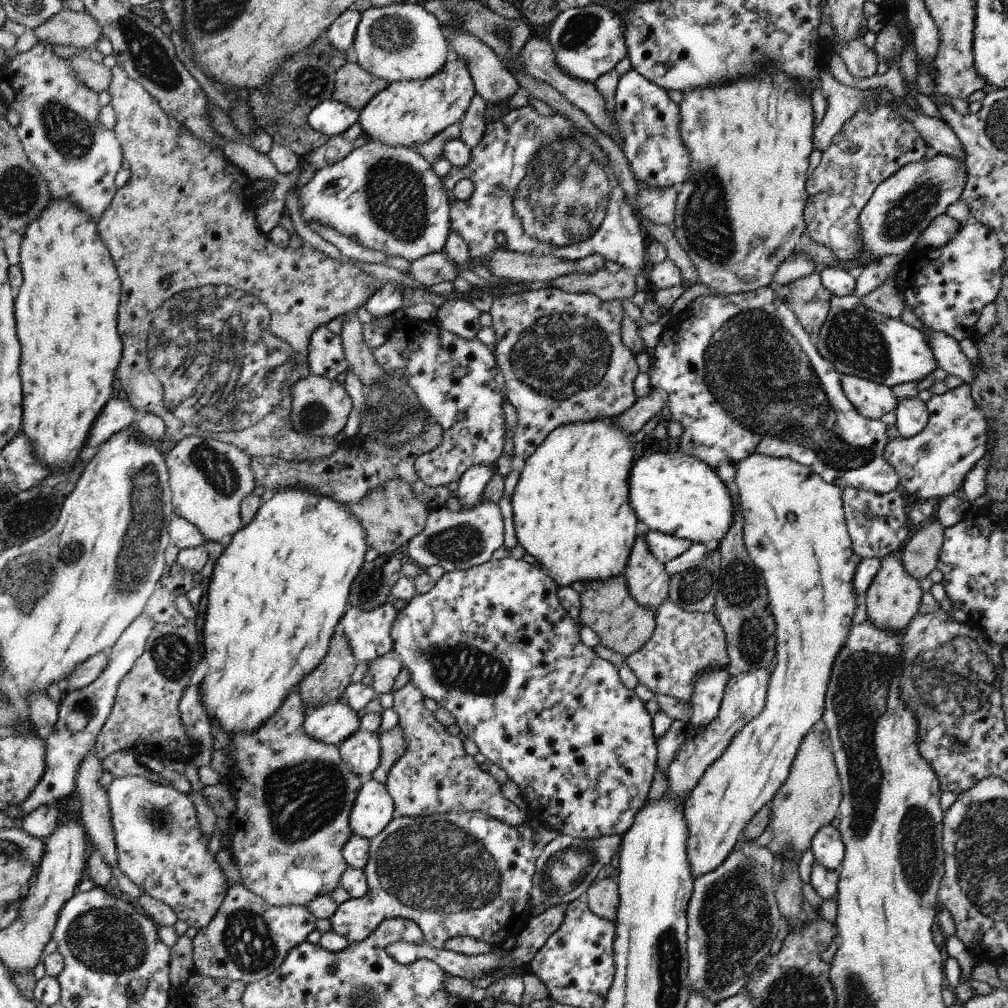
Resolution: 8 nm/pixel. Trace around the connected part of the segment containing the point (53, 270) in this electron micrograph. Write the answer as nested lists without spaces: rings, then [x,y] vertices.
[[[52,199],[50,204],[39,214],[36,222],[28,226],[28,232],[24,232],[24,240],[20,244],[20,270],[24,276],[22,288],[16,296],[16,328],[20,328],[20,344],[22,344],[22,360],[20,360],[20,378],[22,378],[22,392],[24,392],[24,426],[22,434],[26,435],[33,444],[33,452],[36,452],[36,460],[44,463],[51,472],[58,467],[74,463],[79,458],[80,451],[86,446],[91,428],[99,418],[102,408],[112,396],[112,382],[116,368],[119,368],[120,358],[123,358],[120,334],[116,330],[116,314],[118,314],[118,302],[120,298],[120,275],[107,244],[100,240],[98,222],[93,221],[91,216],[72,201],[64,199]]]

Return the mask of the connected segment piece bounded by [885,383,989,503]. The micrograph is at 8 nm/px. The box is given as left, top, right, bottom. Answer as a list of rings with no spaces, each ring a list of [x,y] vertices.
[[[964,383],[953,389],[948,389],[942,395],[932,395],[927,402],[930,420],[927,427],[912,438],[898,437],[889,442],[885,457],[901,476],[900,486],[910,494],[916,496],[919,502],[937,500],[953,495],[962,488],[965,476],[974,468],[974,465],[987,453],[989,438],[989,422],[984,411],[973,399],[971,385]]]

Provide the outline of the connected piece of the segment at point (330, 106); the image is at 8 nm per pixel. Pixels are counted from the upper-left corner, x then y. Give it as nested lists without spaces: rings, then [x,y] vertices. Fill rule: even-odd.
[[[330,98],[314,107],[307,119],[314,130],[333,137],[342,135],[355,122],[359,122],[359,113],[351,106]]]

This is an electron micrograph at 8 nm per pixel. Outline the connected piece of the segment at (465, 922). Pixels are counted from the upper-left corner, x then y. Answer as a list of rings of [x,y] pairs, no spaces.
[[[483,812],[436,813],[425,817],[403,816],[392,819],[379,835],[369,840],[369,861],[363,868],[369,888],[368,894],[357,899],[350,897],[350,899],[339,905],[332,918],[329,918],[331,928],[349,943],[362,943],[364,939],[372,936],[380,923],[392,917],[404,917],[414,921],[421,928],[424,942],[428,943],[433,949],[442,948],[442,945],[456,937],[470,937],[492,945],[494,948],[501,948],[508,938],[514,938],[514,936],[518,938],[520,931],[526,924],[526,904],[528,904],[528,900],[531,900],[532,876],[535,876],[534,860],[536,860],[536,856],[532,854],[534,852],[532,848],[534,848],[532,828],[526,826],[526,823],[518,826],[507,825],[503,821],[485,815]]]

